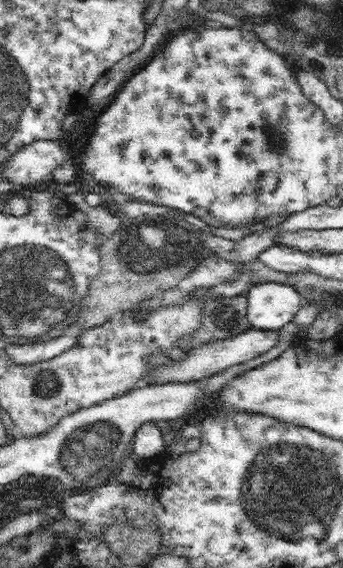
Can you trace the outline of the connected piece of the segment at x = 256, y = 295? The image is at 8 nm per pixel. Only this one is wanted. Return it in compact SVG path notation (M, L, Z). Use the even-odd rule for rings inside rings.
M268 282L250 285L246 319L252 330L279 332L300 310L299 294L291 286Z

